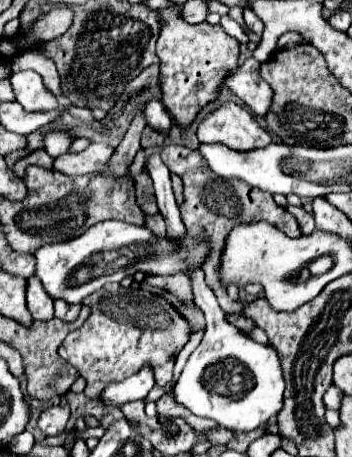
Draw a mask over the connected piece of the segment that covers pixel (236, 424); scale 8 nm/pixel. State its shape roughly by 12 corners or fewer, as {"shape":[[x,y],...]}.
{"shape":[[204,271],[206,315],[174,397],[230,431],[284,407],[276,347],[226,321]]}

